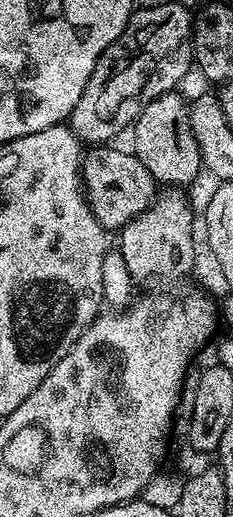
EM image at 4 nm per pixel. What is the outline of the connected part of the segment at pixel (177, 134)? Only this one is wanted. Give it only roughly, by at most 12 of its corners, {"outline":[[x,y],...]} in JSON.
{"outline":[[149,101],[132,126],[134,156],[155,182],[203,172],[188,101]]}

